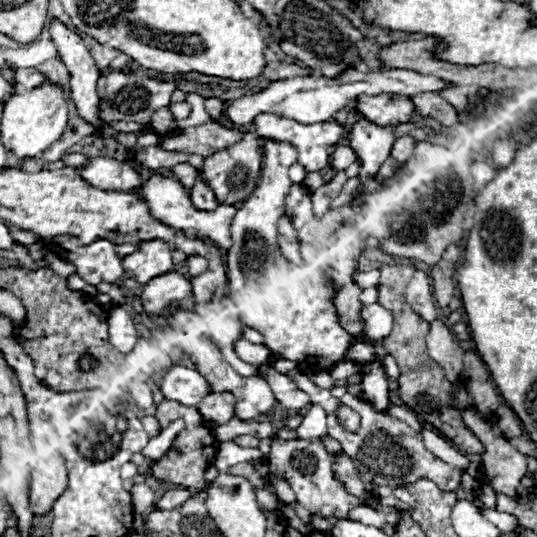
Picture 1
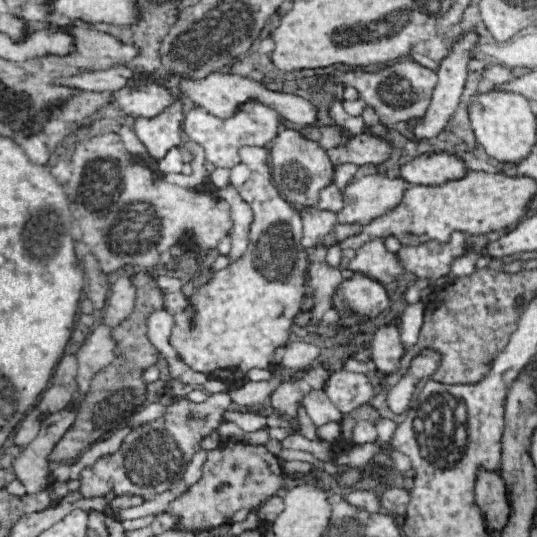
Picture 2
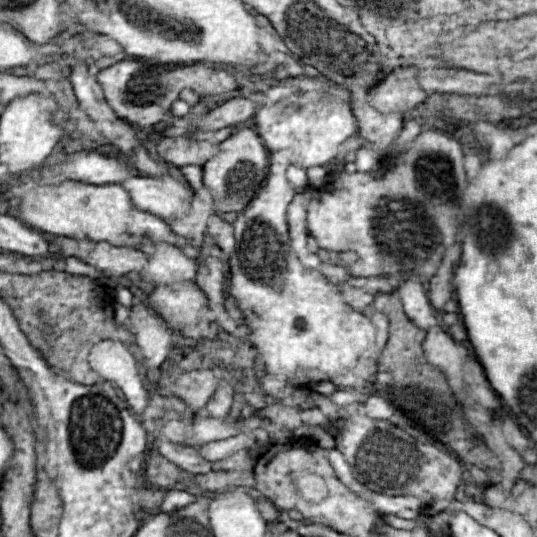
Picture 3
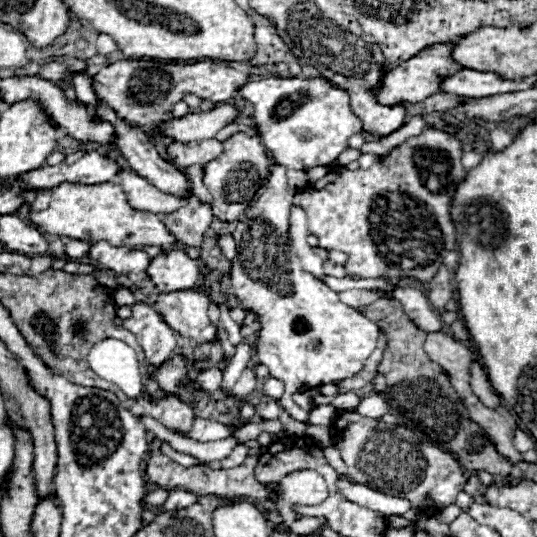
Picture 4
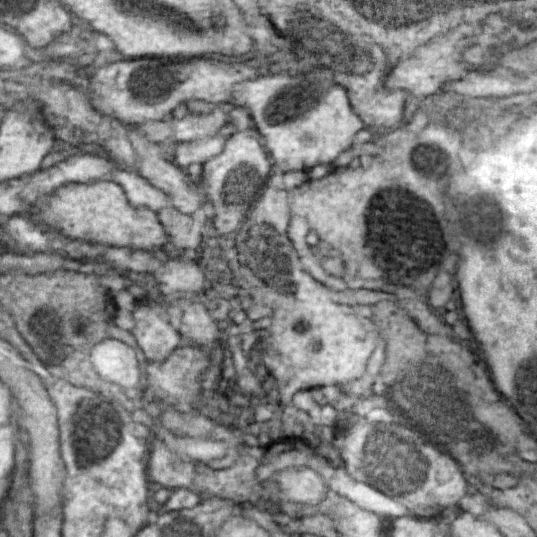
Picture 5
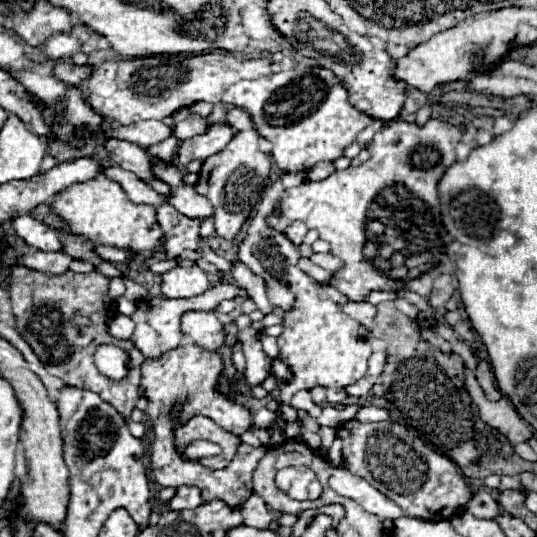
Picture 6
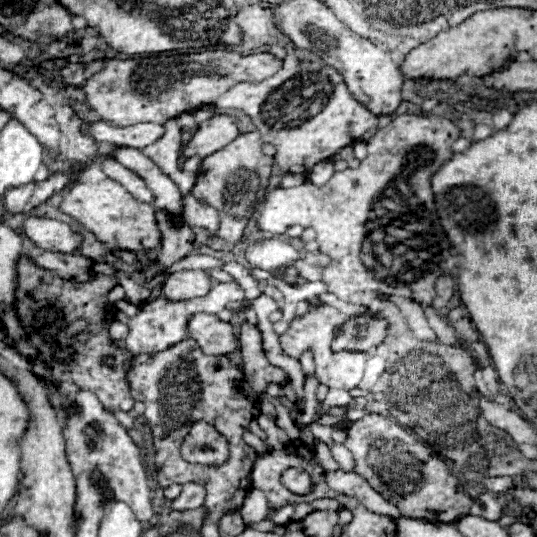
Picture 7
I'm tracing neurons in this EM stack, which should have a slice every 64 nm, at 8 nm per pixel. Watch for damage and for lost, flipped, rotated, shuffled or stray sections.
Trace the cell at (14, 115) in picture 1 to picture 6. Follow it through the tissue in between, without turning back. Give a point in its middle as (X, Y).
(17, 154)

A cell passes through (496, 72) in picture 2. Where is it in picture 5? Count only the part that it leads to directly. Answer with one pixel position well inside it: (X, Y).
(60, 72)

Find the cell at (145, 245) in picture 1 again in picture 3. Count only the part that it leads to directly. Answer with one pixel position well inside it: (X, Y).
(168, 265)

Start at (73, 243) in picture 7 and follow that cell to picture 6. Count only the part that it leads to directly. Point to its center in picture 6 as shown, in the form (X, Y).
(36, 234)

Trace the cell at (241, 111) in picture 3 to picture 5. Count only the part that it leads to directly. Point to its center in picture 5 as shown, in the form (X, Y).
(195, 127)

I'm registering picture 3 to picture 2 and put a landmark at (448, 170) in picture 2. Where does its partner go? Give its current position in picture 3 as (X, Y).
(88, 170)

